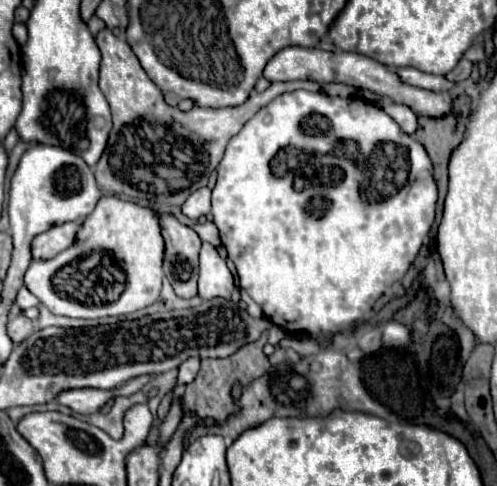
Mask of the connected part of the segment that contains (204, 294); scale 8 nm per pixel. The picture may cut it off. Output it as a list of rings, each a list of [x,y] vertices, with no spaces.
[[[203,243],[199,257],[199,297],[205,301],[213,297],[229,299],[233,287],[235,279],[227,263],[219,257],[211,243]]]

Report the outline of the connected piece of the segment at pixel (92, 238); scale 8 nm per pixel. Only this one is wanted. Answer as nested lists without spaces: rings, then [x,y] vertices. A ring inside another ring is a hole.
[[[103,195],[99,205],[95,207],[93,215],[87,217],[83,231],[77,233],[77,241],[65,249],[63,253],[55,255],[53,259],[33,259],[27,273],[25,273],[25,287],[53,313],[65,317],[78,317],[89,321],[89,327],[104,322],[121,321],[133,311],[153,305],[161,293],[161,279],[163,279],[163,239],[161,227],[157,223],[157,215],[149,207],[141,207],[129,201],[123,201],[115,195]],[[89,253],[107,253],[111,261],[107,261],[107,279],[101,279],[103,291],[99,293],[95,285],[95,293],[85,293],[83,283],[61,283],[57,287],[55,277],[59,269],[69,263],[81,261]],[[85,293],[85,295],[83,295]]]

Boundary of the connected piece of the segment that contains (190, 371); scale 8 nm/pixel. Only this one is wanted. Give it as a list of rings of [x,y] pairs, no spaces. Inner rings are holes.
[[[189,357],[185,363],[181,363],[179,367],[179,377],[177,377],[177,383],[191,383],[199,371],[199,359],[197,357]]]

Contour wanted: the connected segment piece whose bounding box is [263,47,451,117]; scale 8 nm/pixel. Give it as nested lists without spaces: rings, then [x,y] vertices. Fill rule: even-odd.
[[[285,47],[279,53],[275,53],[269,63],[263,69],[263,77],[269,83],[275,81],[295,81],[295,79],[313,79],[319,83],[347,83],[353,85],[357,89],[369,89],[373,93],[379,93],[395,103],[405,103],[409,107],[413,107],[415,113],[419,115],[431,115],[431,117],[443,117],[451,111],[451,105],[443,99],[441,93],[435,91],[425,91],[425,89],[417,89],[411,85],[405,85],[399,81],[397,73],[387,69],[381,63],[375,63],[373,59],[359,55],[359,53],[345,53],[345,51],[323,51],[317,47]]]

